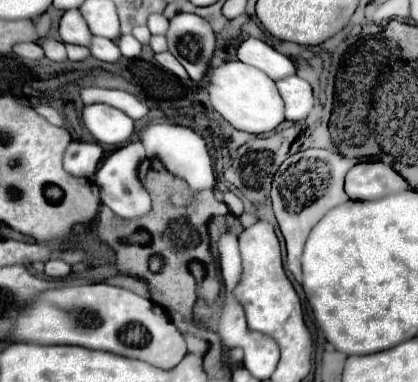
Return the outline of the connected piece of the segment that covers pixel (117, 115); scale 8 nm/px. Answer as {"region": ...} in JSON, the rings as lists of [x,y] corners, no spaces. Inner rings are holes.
{"region":[[[86,105],[82,121],[100,145],[122,145],[134,133],[134,119],[110,105]]]}

